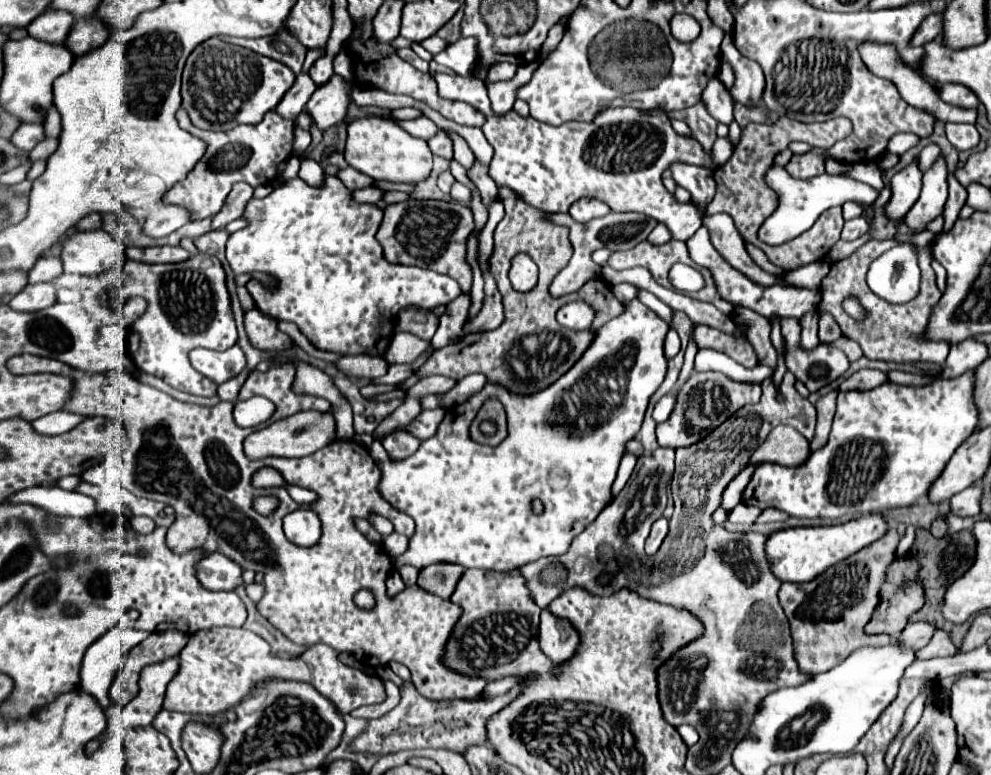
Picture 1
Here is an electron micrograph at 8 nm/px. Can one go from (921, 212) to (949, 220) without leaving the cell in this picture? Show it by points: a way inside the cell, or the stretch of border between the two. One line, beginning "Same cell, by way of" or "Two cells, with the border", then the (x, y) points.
Two cells, with the border (942, 216), (944, 206), (946, 205), (946, 201), (948, 199), (947, 176), (949, 174)

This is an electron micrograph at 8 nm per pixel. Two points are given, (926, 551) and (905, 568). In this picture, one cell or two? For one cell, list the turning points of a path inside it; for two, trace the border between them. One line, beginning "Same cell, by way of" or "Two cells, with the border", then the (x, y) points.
Two cells, with the border (910, 557), (919, 563), (915, 582), (923, 587), (925, 597), (924, 606), (917, 613), (913, 614), (912, 619)

